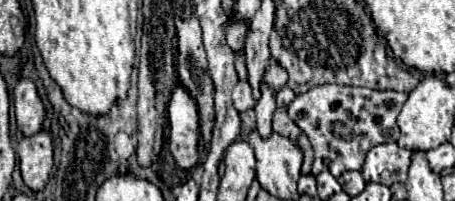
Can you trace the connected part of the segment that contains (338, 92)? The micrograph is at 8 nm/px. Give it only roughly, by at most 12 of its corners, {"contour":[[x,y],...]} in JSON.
{"contour":[[319,85],[287,111],[313,175],[361,169],[397,141],[407,93]]}

